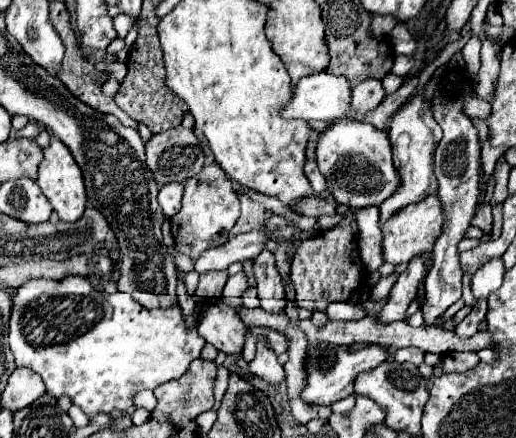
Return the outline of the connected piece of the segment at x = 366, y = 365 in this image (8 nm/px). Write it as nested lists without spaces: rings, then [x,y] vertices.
[[[319,343],[319,345],[311,345],[307,349],[307,359],[305,359],[305,373],[307,373],[307,381],[301,389],[301,399],[309,405],[333,405],[339,399],[345,399],[353,393],[353,381],[361,371],[373,369],[375,365],[379,365],[381,361],[385,361],[389,355],[387,349],[379,347],[379,345],[371,345],[371,347],[363,347],[355,353],[345,351],[345,347],[337,347],[331,343]]]

